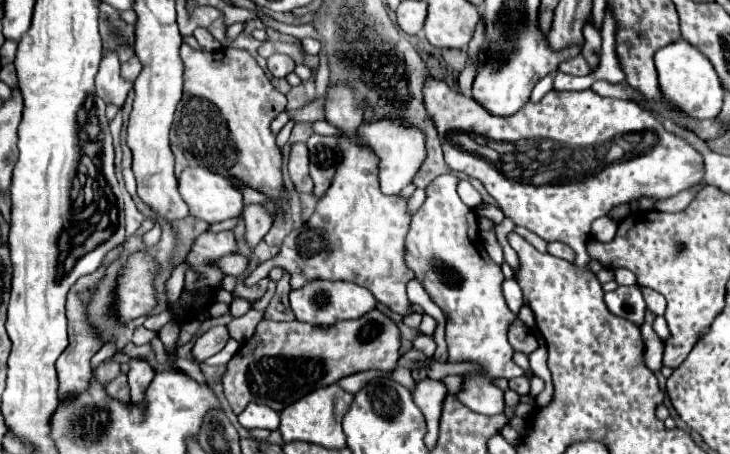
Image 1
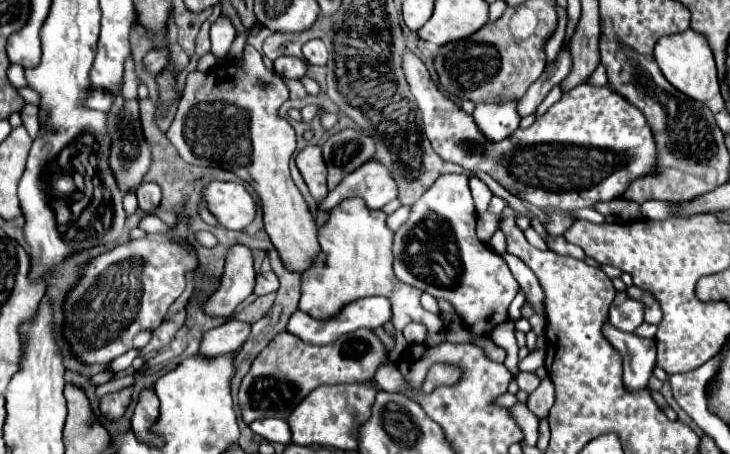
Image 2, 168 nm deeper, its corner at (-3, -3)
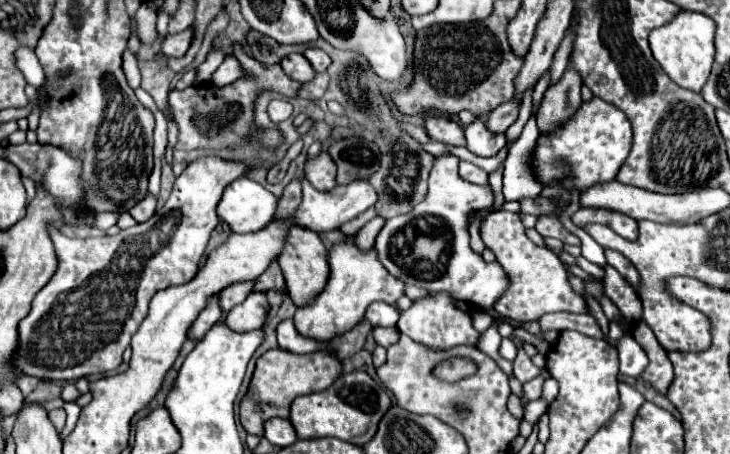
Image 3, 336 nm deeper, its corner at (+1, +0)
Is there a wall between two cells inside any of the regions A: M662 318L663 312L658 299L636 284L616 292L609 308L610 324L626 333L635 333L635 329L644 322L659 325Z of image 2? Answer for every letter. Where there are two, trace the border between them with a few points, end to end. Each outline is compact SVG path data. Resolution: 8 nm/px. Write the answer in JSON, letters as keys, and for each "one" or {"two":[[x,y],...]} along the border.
{"A":{"two":[[625,289],[631,296],[643,303],[644,321]]}}

